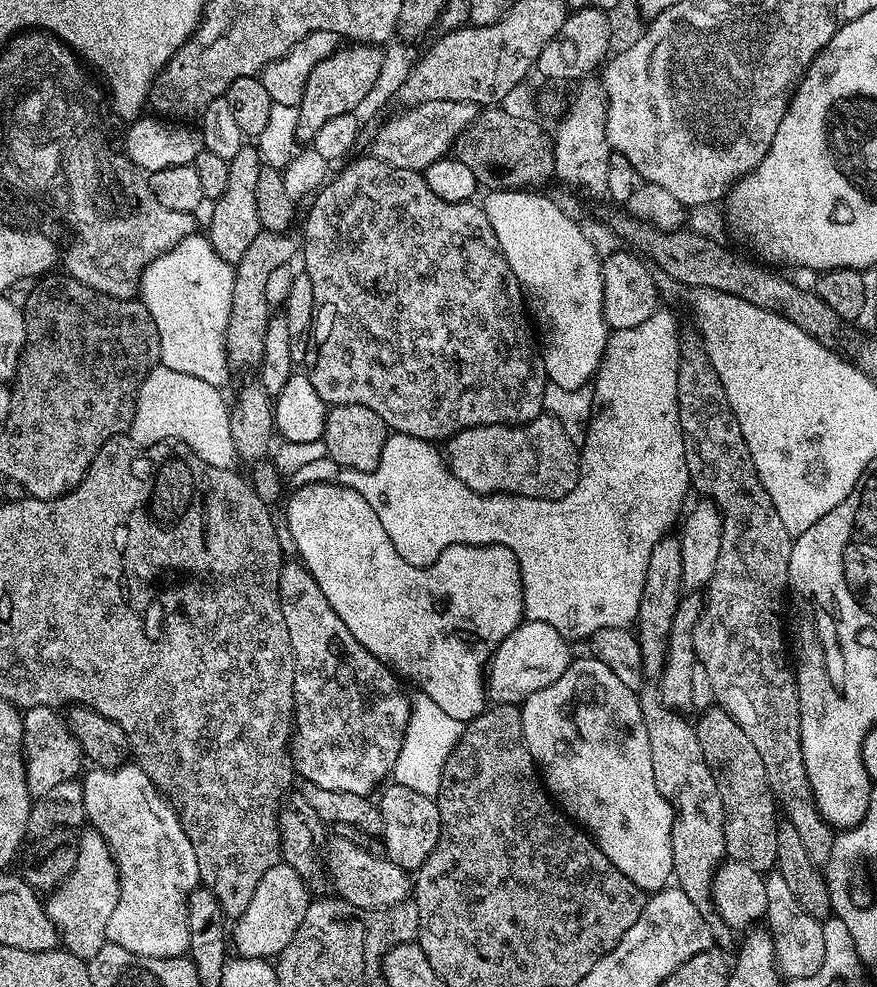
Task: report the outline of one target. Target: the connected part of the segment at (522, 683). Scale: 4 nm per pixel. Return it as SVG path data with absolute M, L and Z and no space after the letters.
M525 619L492 653L486 668L487 695L497 704L523 704L527 696L538 690L546 690L550 682L558 682L558 678L566 674L574 659L572 648L573 645L558 634L554 626Z

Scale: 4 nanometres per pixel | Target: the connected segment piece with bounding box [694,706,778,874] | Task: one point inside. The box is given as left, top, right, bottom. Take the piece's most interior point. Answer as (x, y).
(750, 836)

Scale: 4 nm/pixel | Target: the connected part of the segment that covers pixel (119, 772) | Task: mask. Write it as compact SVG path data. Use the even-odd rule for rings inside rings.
M125 762L119 768L93 767L91 771L82 780L84 815L87 823L104 837L115 853L119 868L120 897L114 914L107 923L107 943L117 944L122 946L122 950L130 950L134 954L150 958L185 955L190 946L188 899L200 884L200 871L198 858L194 858L194 846L190 846L190 838L184 833L177 809L165 800L151 778L135 762Z

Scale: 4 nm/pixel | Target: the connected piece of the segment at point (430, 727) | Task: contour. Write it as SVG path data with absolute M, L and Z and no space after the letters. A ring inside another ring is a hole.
M420 694L411 701L412 717L404 731L402 750L398 750L398 758L394 762L390 776L395 783L410 786L410 790L418 790L418 794L435 797L440 792L442 770L464 733L465 721L450 718L446 710L438 706L426 695Z

